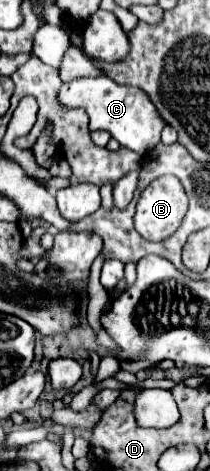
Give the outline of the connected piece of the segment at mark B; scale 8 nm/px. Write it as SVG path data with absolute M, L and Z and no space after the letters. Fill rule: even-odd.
M171 175L155 179L139 197L135 229L149 241L171 237L187 213L187 195Z

